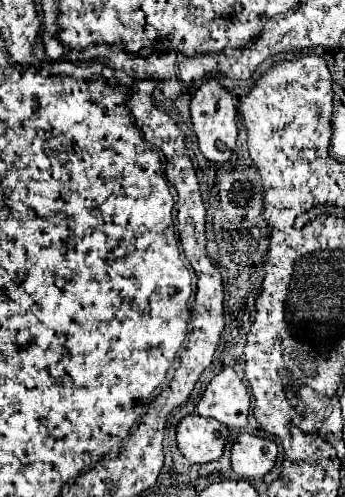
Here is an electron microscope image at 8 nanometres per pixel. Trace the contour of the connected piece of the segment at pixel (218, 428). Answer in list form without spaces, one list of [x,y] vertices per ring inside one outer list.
[[[186,415],[178,425],[178,449],[192,463],[210,463],[222,457],[230,429],[202,415]]]

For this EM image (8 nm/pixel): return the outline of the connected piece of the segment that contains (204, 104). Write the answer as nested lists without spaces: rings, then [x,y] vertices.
[[[208,79],[192,97],[190,101],[190,111],[192,111],[192,125],[194,133],[198,137],[200,151],[208,161],[224,163],[230,159],[232,149],[238,139],[238,125],[236,125],[236,107],[234,107],[234,97],[232,93],[220,85],[218,79]]]

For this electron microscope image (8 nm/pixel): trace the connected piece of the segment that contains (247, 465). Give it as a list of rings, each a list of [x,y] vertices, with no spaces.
[[[240,433],[230,451],[232,469],[244,479],[264,477],[274,467],[276,453],[278,447],[274,441],[252,433]]]

